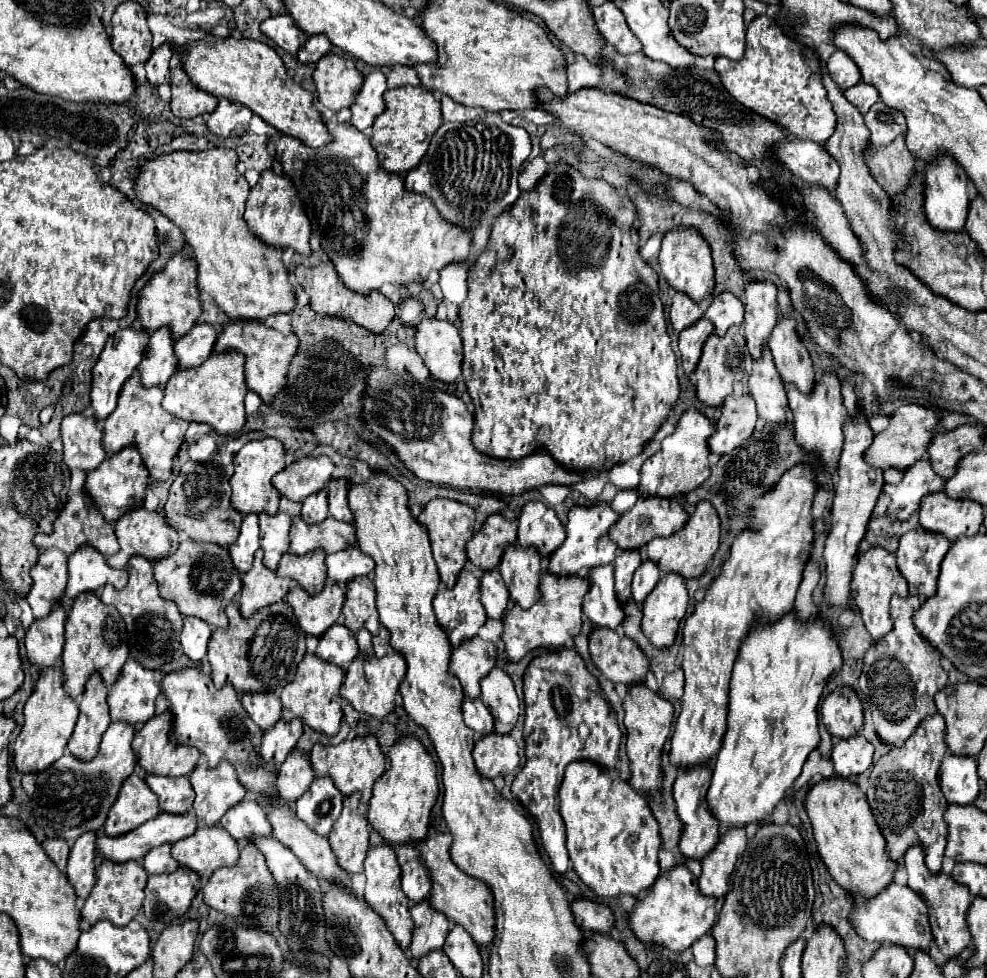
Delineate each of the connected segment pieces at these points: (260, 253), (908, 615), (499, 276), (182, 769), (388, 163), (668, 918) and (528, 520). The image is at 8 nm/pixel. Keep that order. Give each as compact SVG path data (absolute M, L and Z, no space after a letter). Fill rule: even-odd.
M212 148L204 152L172 152L156 160L148 160L136 176L136 194L154 210L170 218L184 234L198 262L198 288L208 292L214 302L230 316L230 320L262 322L274 314L288 314L296 308L294 286L282 262L282 248L260 242L246 226L242 212L250 186L236 170L238 156L230 148Z
M892 596L890 614L894 628L870 646L860 674L860 692L872 712L876 734L890 746L902 746L924 718L936 714L934 694L948 682L948 676L940 666L940 652L934 650L934 646L928 644L912 624L912 616L920 604L918 596Z
M566 162L550 166L546 176L536 184L534 190L522 192L512 204L510 212L496 218L486 250L478 256L468 272L468 296L460 306L460 336L464 346L462 376L466 390L474 402L474 432L472 444L482 454L494 458L524 458L542 446L562 468L570 472L588 470L610 470L616 464L624 464L638 456L644 446L654 438L662 422L678 400L678 366L676 356L670 348L662 302L658 298L658 276L640 258L638 246L632 244L630 230L636 220L636 208L624 192L618 192L604 180L584 180L584 176Z
M164 710L162 714L150 718L134 736L134 742L132 742L132 748L136 752L136 758L138 758L138 766L144 768L144 772L148 774L162 774L162 776L188 776L192 774L192 770L196 768L198 764L198 758L200 758L200 752L194 748L194 746L188 746L188 744L178 744L170 734L172 734L172 722L174 722L174 716L172 716L172 710Z
M400 86L384 92L386 110L372 124L372 146L378 152L378 160L388 172L408 172L418 166L420 158L426 154L432 134L442 124L440 102L432 96L430 90L420 86Z
M676 864L668 872L660 874L644 900L638 900L634 912L630 912L630 924L640 940L662 944L674 952L684 952L714 926L714 902L714 898L700 894L692 872L684 864Z
M542 502L524 504L518 520L518 542L522 548L534 546L540 556L550 556L564 540L564 526L552 508Z

